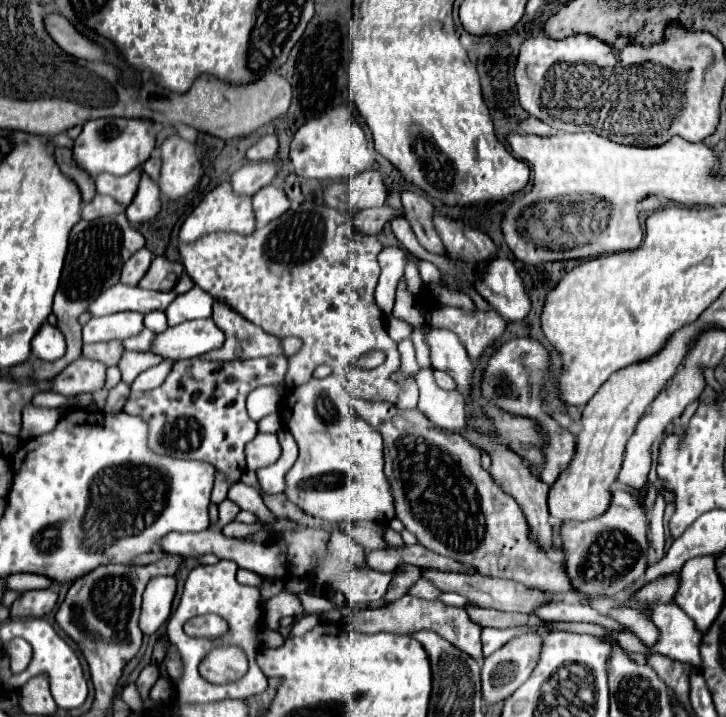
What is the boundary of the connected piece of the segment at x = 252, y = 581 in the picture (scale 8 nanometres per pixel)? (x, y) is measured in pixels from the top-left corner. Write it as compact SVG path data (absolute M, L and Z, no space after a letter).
M240 568L240 570L238 570L236 578L238 578L238 582L240 582L240 584L248 584L248 586L256 586L256 588L260 588L260 586L262 586L262 582L264 582L264 578L262 578L262 576L258 576L256 572L244 570L244 568Z

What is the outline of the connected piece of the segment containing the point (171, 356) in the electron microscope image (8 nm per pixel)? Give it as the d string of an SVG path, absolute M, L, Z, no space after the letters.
M192 320L178 324L176 328L166 328L156 334L156 344L152 344L152 354L166 360L182 360L202 356L224 344L222 330L208 320Z

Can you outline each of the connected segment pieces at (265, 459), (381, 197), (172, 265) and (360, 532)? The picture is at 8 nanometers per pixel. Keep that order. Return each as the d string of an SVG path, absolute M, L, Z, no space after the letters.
M256 434L252 442L246 444L248 470L260 470L274 464L280 458L280 444L276 434Z
M368 170L360 176L354 176L350 182L350 208L364 210L370 206L384 206L386 204L386 186L382 182L380 172Z
M156 256L148 268L148 272L144 274L144 280L140 280L140 288L148 288L148 290L172 290L176 286L176 282L180 280L184 268L182 262L172 262L164 256Z
M358 522L354 530L350 530L348 534L356 540L356 542L362 542L366 552L372 552L376 548L382 548L386 546L384 538L382 538L382 526L378 524L372 524L372 522Z

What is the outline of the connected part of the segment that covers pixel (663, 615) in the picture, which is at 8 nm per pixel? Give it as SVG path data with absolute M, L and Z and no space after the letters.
M652 602L648 604L648 608L652 608L652 622L656 624L656 628L660 628L660 640L656 640L656 644L648 646L646 652L628 652L628 656L632 656L632 660L636 660L636 664L646 664L648 656L652 654L662 654L670 660L678 660L690 666L700 666L700 640L702 634L696 630L694 622L684 616L684 612L680 612L680 608L672 602L664 604L664 602Z

